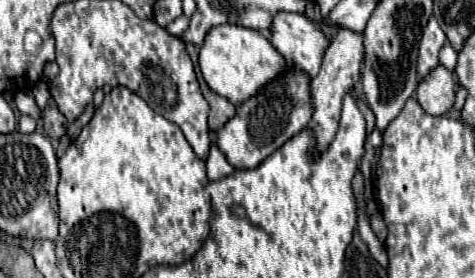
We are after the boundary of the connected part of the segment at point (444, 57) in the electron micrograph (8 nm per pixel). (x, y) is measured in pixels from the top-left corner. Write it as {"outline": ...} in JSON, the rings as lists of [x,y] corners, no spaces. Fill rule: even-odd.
{"outline":[[[446,44],[444,50],[440,50],[440,64],[446,66],[448,70],[454,70],[456,68],[456,60],[458,60],[458,54],[452,50],[450,44]]]}

